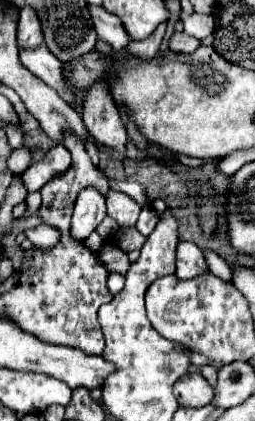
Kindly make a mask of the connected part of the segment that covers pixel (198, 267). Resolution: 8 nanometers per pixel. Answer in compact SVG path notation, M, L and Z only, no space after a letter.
M188 241L178 243L178 251L176 251L176 277L180 279L190 279L196 275L202 275L208 271L206 267L206 259L204 253Z

